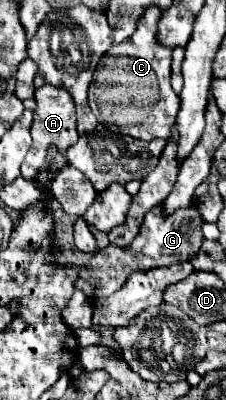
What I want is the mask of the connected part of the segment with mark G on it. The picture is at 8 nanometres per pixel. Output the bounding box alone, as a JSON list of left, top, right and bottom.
[75,206,203,298]

